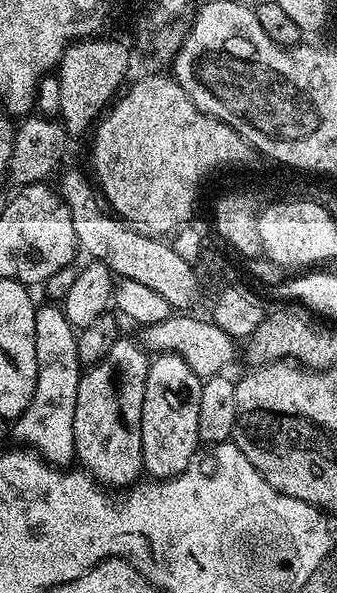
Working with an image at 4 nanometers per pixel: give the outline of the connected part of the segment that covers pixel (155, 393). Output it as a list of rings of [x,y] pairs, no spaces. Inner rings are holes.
[[[163,353],[151,360],[140,419],[142,468],[151,478],[169,481],[181,475],[195,461],[200,449],[198,428],[202,383],[203,378],[195,375],[186,360],[175,353]]]

